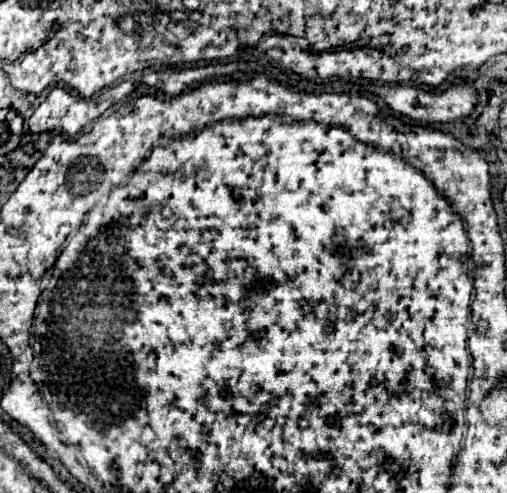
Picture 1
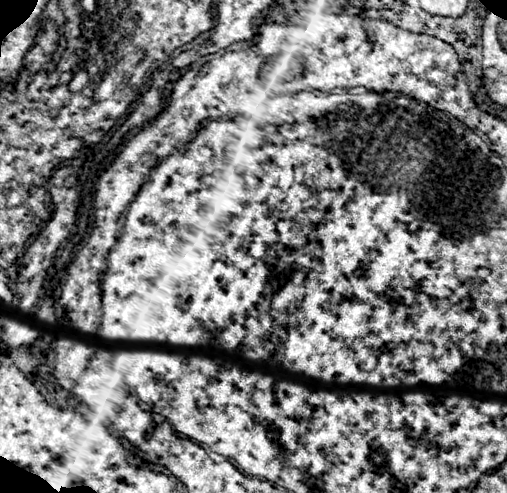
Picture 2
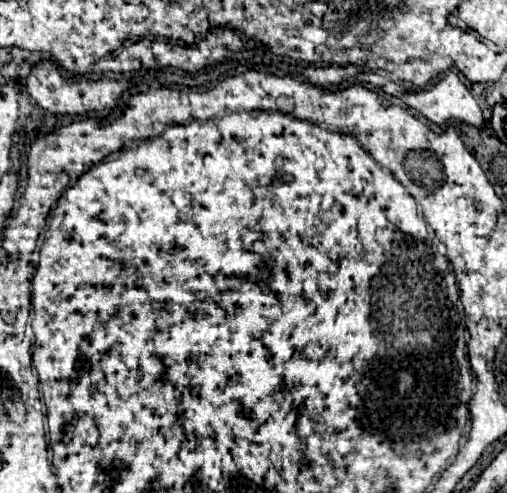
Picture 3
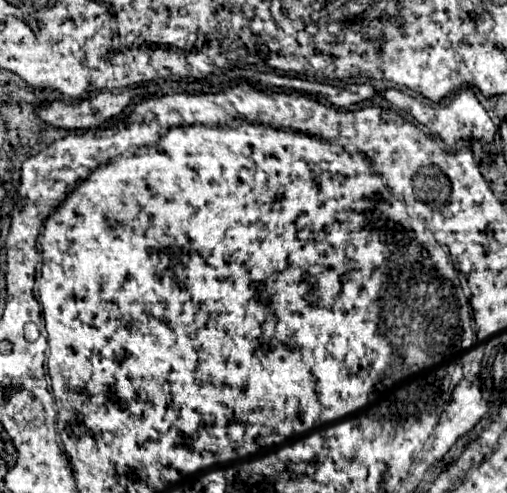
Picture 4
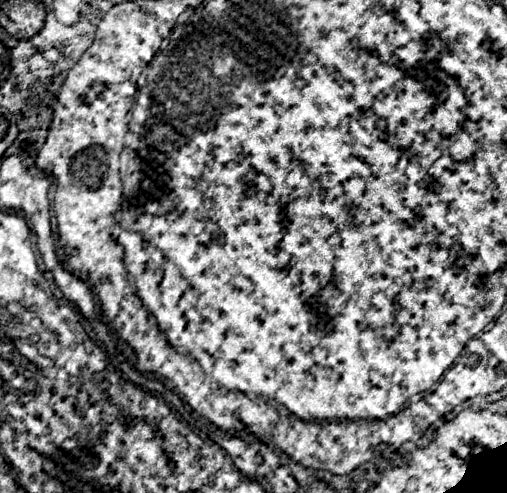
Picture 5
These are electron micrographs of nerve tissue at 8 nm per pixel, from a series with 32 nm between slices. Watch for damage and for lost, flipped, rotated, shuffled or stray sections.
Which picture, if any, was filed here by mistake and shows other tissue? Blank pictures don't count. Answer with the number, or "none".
none

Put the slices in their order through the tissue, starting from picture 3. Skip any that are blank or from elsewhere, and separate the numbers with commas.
3, 2, 1, 4, 5

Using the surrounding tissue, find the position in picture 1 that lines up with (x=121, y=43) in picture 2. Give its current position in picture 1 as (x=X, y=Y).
(x=141, y=23)

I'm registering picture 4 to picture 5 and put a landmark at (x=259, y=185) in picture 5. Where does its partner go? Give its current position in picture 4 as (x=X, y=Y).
(x=301, y=298)

